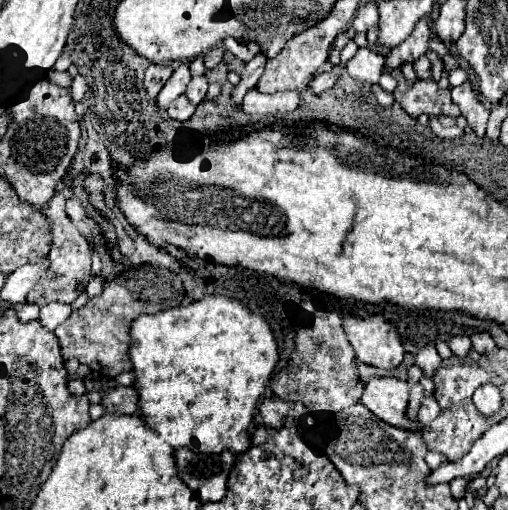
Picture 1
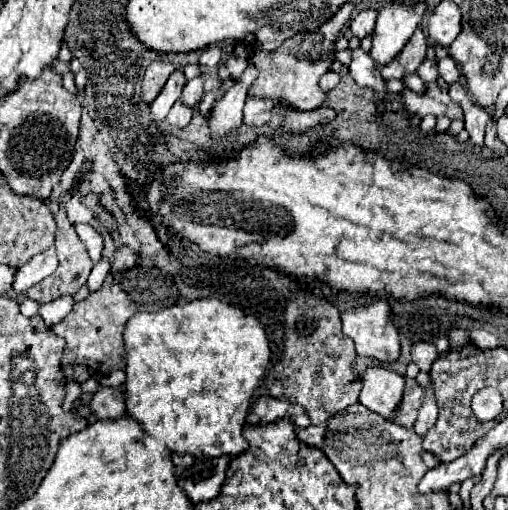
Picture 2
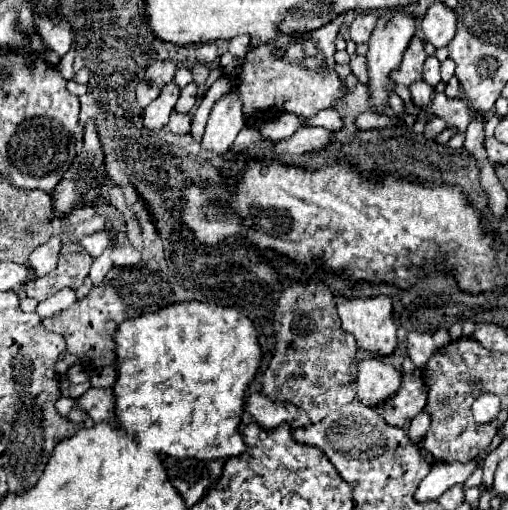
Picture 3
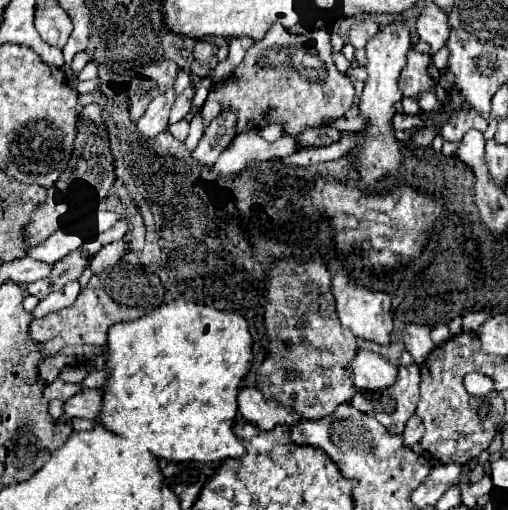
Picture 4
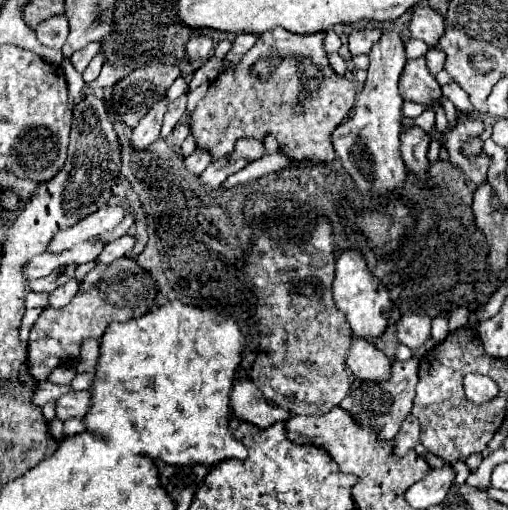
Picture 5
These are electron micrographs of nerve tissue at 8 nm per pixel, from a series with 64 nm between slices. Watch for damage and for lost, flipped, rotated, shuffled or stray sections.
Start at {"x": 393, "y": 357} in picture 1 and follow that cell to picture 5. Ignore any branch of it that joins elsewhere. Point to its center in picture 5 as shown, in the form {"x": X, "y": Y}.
{"x": 367, "y": 304}

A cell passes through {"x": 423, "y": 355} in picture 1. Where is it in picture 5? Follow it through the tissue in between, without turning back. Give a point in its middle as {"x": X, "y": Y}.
{"x": 413, "y": 330}

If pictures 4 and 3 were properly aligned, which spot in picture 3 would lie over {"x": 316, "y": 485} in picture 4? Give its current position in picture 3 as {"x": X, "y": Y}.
{"x": 316, "y": 485}

